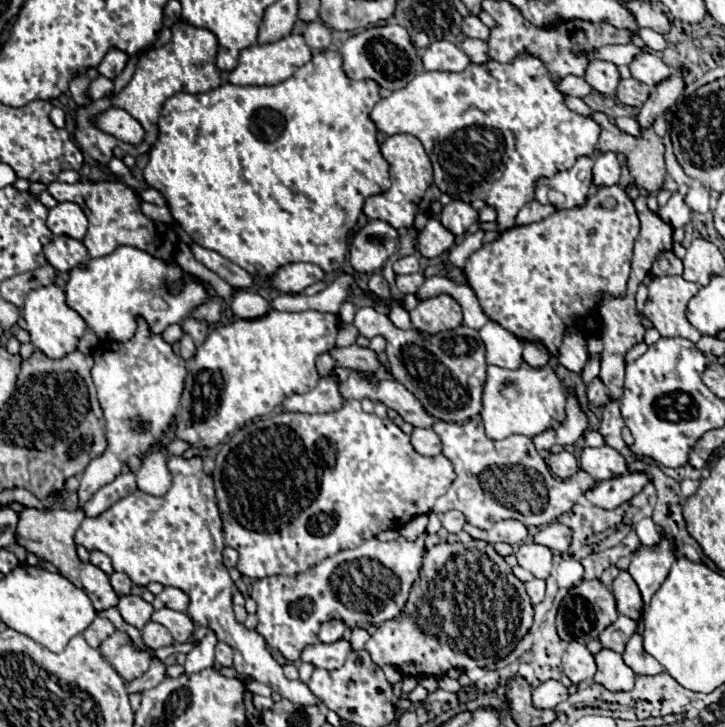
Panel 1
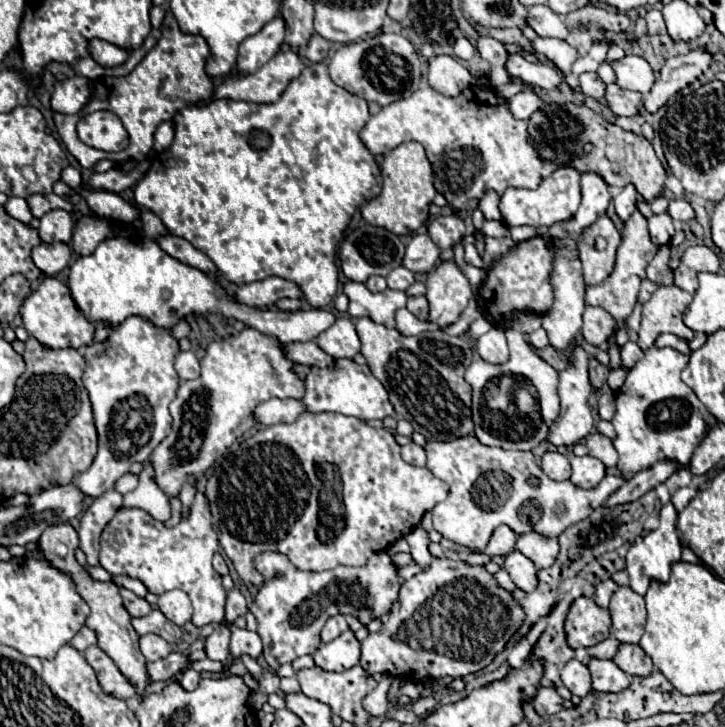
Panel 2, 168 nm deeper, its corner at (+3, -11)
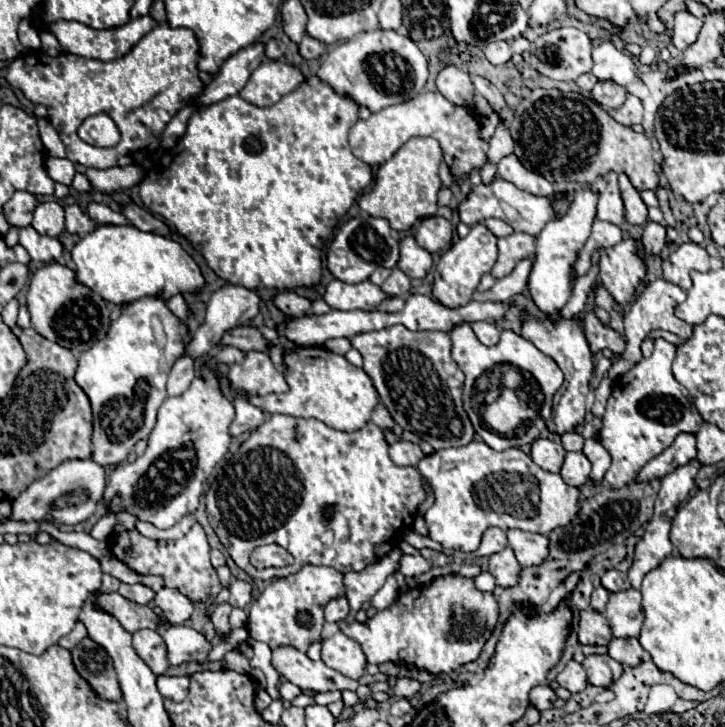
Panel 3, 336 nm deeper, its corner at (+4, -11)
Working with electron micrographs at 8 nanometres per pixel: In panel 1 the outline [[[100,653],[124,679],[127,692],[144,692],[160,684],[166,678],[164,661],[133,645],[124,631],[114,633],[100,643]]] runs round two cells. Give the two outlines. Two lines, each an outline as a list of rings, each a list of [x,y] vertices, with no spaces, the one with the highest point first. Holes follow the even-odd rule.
[[[114,630],[110,637],[104,639],[99,650],[124,682],[133,681],[146,673],[153,656],[135,647],[129,635],[120,630]]]
[[[152,656],[151,664],[148,666],[148,671],[141,675],[141,677],[126,682],[127,692],[130,694],[134,692],[144,692],[158,686],[160,682],[166,678],[167,667],[164,664],[164,661],[160,661],[158,657]]]

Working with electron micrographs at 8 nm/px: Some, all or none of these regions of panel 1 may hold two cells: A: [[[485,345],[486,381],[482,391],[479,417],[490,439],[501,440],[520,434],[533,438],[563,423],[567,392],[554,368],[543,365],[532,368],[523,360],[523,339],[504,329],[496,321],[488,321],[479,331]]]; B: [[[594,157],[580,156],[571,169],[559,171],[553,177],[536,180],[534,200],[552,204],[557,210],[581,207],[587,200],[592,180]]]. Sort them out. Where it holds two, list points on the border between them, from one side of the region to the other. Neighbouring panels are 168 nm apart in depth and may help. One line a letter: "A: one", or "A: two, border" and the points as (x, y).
A: two, border (522, 359), (519, 366), (514, 369), (487, 364)
B: one

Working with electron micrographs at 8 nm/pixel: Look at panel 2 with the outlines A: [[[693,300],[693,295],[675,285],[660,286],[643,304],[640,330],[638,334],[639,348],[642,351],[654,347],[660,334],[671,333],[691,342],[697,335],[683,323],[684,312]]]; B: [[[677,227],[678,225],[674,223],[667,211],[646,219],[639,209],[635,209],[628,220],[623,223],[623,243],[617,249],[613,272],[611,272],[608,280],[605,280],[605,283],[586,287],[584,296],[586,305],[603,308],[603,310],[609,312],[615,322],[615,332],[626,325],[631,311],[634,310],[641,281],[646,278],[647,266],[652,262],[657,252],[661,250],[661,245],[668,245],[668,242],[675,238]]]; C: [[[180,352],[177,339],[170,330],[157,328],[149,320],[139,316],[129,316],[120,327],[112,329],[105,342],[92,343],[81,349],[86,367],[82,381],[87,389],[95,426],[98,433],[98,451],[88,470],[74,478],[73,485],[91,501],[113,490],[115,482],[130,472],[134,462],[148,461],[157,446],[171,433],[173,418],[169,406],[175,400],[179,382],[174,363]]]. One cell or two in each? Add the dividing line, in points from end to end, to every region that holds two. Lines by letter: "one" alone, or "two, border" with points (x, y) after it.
A: one
B: two, border (648, 219), (648, 233), (660, 245)
C: one

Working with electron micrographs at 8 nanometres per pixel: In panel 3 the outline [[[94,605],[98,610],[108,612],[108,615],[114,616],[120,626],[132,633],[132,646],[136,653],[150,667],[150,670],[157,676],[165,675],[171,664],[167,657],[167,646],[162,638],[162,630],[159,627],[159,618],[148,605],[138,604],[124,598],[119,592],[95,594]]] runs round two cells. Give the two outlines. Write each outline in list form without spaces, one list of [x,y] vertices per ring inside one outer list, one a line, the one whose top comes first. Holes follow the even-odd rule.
[[[119,592],[95,594],[94,605],[98,610],[114,616],[120,626],[130,633],[140,629],[162,631],[159,618],[148,605],[138,604],[124,598]]]
[[[144,628],[133,632],[132,646],[156,677],[167,673],[171,664],[168,661],[167,646],[162,638],[162,631]]]

